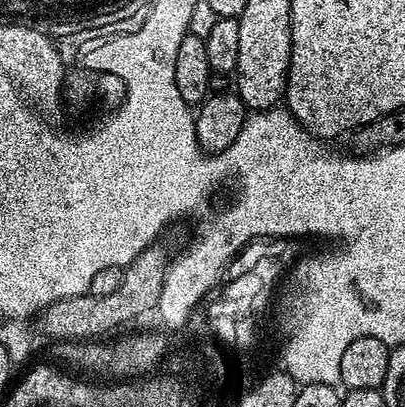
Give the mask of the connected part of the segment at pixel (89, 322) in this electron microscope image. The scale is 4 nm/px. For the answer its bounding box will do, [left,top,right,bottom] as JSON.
[37,246,169,341]

